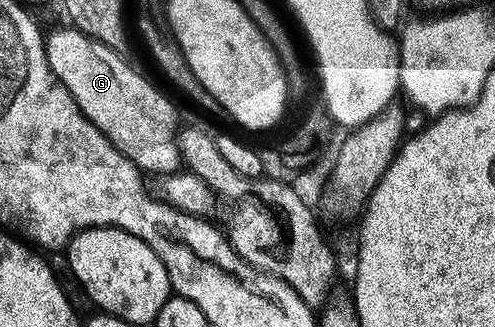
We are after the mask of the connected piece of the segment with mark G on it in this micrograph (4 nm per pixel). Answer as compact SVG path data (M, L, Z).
M75 27L56 29L47 34L44 50L46 59L50 63L52 73L70 91L70 95L78 103L80 113L98 131L102 131L110 139L110 143L122 155L126 155L137 169L145 174L161 175L175 173L181 168L182 154L178 144L178 124L176 125L176 109L172 101L160 89L155 89L138 70L132 65L127 65L120 58L121 54L115 49L106 47L101 41L86 36L83 31Z

